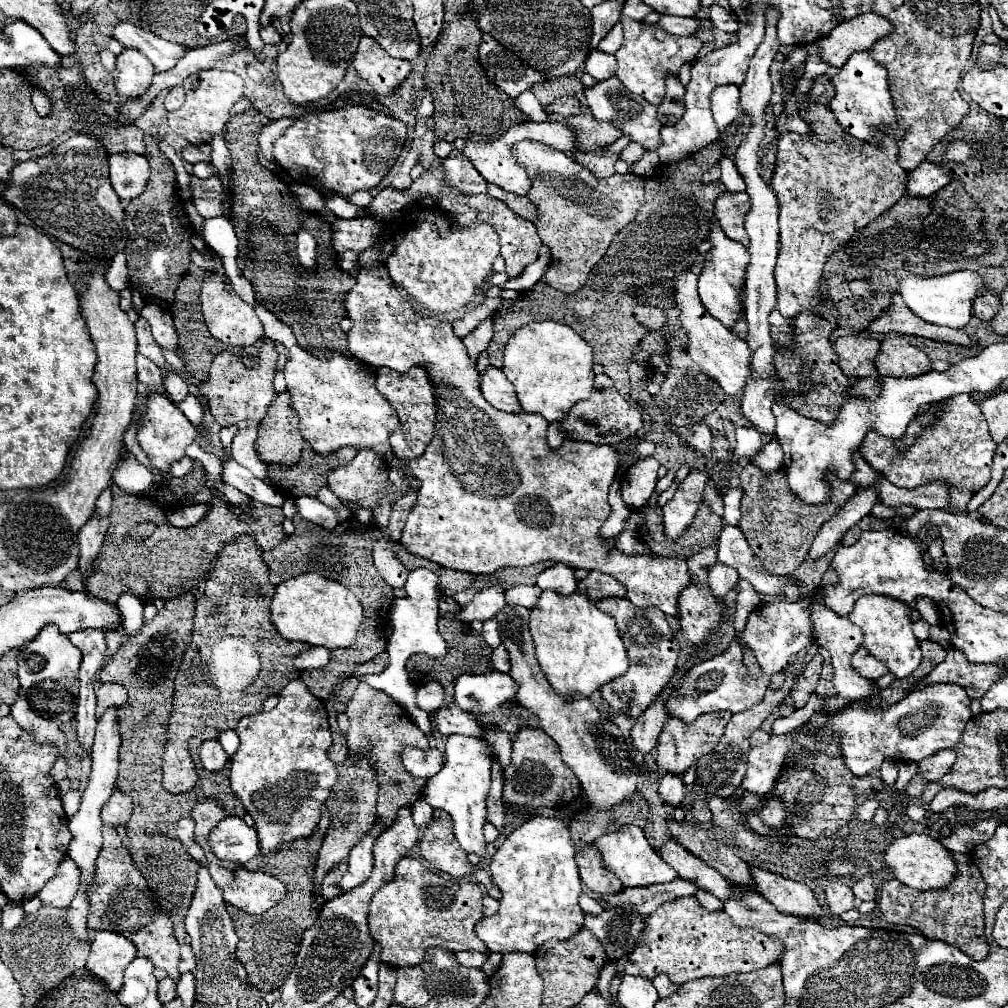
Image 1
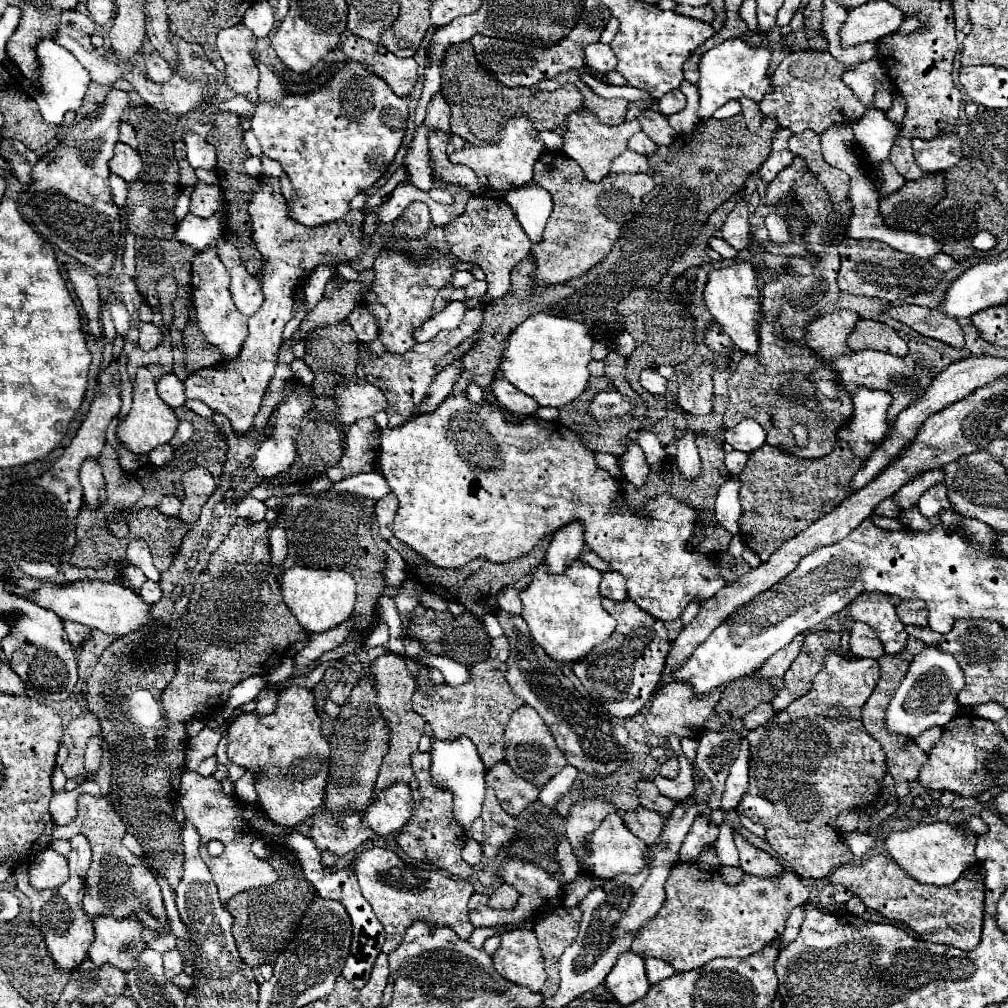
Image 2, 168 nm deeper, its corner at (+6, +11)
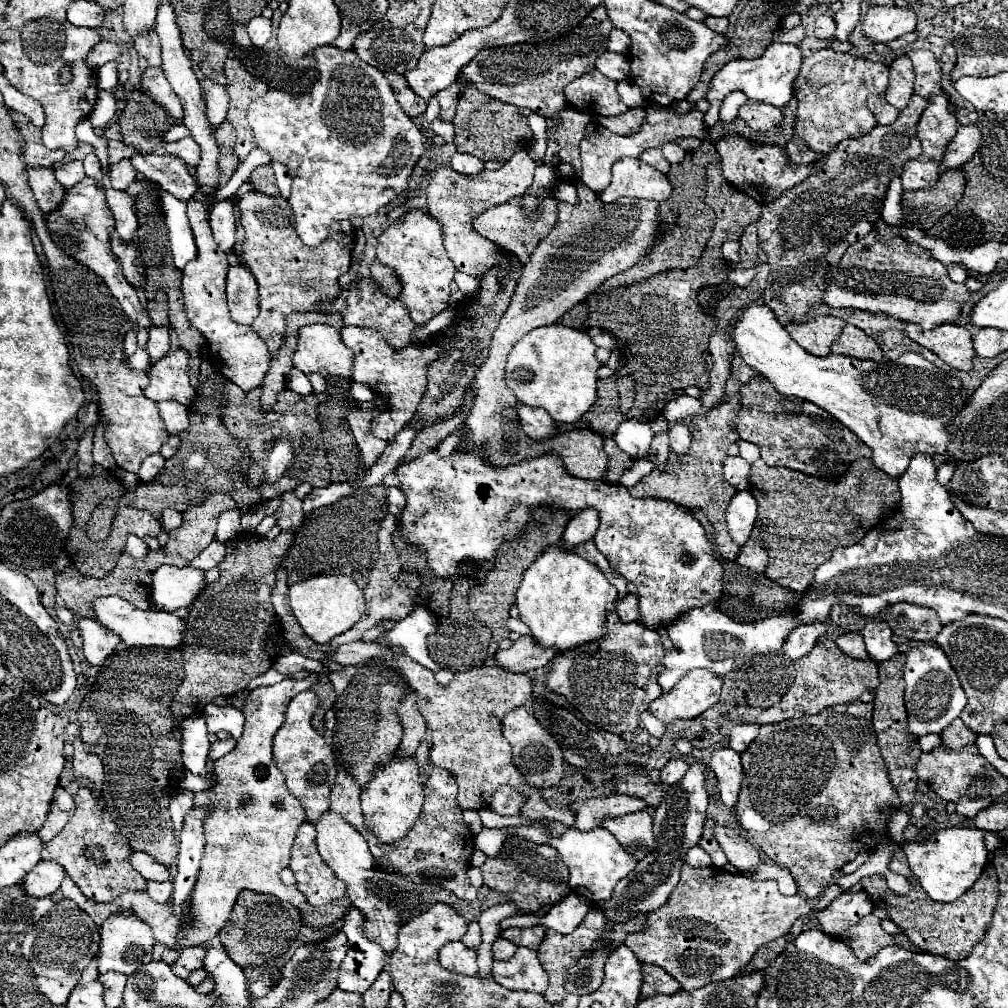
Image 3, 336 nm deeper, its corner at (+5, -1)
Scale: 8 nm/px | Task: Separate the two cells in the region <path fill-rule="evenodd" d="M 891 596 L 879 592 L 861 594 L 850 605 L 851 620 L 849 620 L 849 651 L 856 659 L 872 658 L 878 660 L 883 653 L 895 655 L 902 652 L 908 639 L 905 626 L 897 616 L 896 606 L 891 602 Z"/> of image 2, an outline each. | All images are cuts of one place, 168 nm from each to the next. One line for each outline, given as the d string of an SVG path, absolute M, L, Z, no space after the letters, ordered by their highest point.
M879 592L861 594L850 605L851 620L864 622L875 632L886 654L902 652L908 639L891 596Z
M849 620L849 651L856 659L872 658L878 660L885 653L881 641L877 638L875 632L864 622Z

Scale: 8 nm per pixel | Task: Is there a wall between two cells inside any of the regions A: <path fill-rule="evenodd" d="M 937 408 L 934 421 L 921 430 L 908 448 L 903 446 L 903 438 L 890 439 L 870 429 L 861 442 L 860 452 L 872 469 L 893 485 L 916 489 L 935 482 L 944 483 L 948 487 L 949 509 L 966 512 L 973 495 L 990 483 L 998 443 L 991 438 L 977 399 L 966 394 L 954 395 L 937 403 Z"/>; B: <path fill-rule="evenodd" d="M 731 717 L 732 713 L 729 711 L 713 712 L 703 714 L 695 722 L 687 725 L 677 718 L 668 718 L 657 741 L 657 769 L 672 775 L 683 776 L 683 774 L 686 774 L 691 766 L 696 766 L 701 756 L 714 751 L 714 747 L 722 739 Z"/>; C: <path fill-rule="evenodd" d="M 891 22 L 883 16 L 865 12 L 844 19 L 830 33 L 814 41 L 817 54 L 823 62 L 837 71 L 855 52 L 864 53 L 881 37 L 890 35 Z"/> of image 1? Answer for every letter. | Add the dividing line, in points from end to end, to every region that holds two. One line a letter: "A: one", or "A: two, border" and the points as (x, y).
A: one
B: one
C: one

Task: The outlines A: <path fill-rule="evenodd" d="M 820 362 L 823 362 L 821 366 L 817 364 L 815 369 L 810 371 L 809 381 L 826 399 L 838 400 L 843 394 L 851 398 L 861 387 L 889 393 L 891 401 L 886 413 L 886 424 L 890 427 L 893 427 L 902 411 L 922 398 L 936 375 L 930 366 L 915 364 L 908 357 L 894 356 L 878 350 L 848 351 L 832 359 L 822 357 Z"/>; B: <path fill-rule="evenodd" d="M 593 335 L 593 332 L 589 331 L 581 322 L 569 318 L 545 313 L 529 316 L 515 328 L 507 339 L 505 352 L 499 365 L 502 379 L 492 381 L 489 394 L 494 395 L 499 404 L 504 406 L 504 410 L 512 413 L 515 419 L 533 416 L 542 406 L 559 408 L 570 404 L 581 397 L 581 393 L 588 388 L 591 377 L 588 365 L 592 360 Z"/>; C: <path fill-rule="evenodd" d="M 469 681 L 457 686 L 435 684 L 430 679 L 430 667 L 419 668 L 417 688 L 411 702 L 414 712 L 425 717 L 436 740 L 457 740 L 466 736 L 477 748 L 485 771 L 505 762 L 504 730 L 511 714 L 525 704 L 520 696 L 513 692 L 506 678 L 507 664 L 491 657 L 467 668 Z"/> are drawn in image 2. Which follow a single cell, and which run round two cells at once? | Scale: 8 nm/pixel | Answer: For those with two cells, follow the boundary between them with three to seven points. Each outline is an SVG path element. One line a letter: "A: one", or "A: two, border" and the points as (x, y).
A: one
B: two, border (502, 378), (504, 377), (532, 397), (539, 406)
C: one

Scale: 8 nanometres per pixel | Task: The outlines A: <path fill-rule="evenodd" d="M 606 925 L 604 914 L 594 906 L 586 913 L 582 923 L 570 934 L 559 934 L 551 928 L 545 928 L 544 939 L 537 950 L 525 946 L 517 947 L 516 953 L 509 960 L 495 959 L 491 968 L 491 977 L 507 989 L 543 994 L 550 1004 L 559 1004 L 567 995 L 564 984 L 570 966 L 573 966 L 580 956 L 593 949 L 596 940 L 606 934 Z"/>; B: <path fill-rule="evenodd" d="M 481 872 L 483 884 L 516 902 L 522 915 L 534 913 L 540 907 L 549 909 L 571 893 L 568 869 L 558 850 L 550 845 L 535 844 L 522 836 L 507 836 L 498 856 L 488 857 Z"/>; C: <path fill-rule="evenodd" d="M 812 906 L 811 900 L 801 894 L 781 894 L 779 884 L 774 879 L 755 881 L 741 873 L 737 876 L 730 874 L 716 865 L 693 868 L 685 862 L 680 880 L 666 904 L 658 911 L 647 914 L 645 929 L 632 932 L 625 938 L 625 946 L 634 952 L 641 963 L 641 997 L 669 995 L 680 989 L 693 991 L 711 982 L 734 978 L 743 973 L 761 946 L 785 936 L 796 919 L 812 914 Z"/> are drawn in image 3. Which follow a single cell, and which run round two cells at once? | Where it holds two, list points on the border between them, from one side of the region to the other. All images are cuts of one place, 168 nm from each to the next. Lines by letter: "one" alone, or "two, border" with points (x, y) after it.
A: two, border (537, 950), (536, 955), (539, 963), (548, 978), (545, 994)
B: one
C: two, border (641, 963), (649, 962), (659, 965), (679, 983), (681, 988)

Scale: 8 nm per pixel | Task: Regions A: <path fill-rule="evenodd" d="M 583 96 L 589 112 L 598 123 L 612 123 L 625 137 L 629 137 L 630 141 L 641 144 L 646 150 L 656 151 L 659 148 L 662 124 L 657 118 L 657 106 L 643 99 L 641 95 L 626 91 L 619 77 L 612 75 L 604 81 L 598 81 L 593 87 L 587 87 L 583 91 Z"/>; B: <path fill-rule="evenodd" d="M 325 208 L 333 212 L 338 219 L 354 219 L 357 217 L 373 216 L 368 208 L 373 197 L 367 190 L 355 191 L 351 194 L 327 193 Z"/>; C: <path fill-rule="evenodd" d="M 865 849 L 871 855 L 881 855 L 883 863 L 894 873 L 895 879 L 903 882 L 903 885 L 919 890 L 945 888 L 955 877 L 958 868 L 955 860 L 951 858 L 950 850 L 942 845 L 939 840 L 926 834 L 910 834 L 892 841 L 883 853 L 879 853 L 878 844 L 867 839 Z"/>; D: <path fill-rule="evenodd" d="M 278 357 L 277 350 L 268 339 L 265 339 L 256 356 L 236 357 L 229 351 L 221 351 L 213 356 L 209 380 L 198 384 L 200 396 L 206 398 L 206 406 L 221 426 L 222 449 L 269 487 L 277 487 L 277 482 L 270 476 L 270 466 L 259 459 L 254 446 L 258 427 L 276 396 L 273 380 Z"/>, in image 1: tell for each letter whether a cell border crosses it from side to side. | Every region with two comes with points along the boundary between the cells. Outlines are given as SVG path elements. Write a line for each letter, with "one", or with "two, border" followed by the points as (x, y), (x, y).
A: one
B: two, border (340, 195), (353, 204), (367, 207)
C: one
D: two, border (221, 426), (233, 423), (237, 428), (230, 444), (230, 453)

